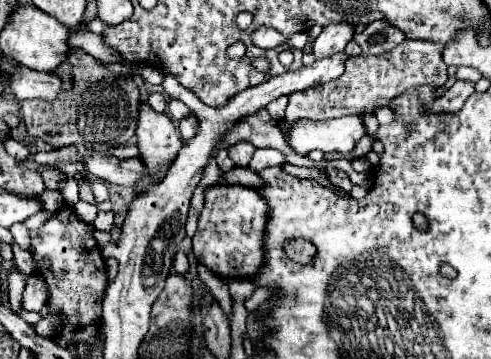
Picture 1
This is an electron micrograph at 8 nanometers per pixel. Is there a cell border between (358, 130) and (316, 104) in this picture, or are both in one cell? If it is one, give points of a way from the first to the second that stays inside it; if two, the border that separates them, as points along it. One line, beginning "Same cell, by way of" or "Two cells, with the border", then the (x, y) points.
Two cells, with the border (288, 140), (289, 127), (294, 122), (297, 122), (301, 119), (322, 121), (343, 118), (346, 116), (359, 116), (362, 119)

